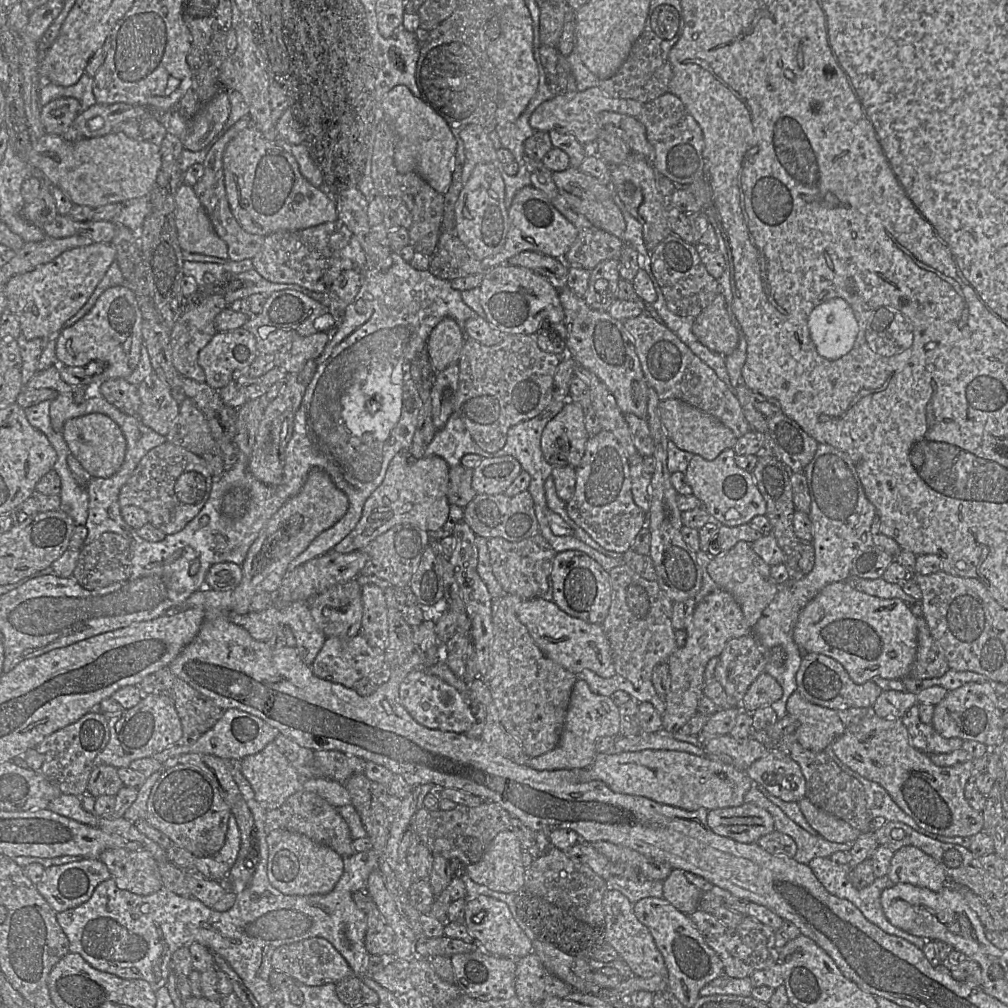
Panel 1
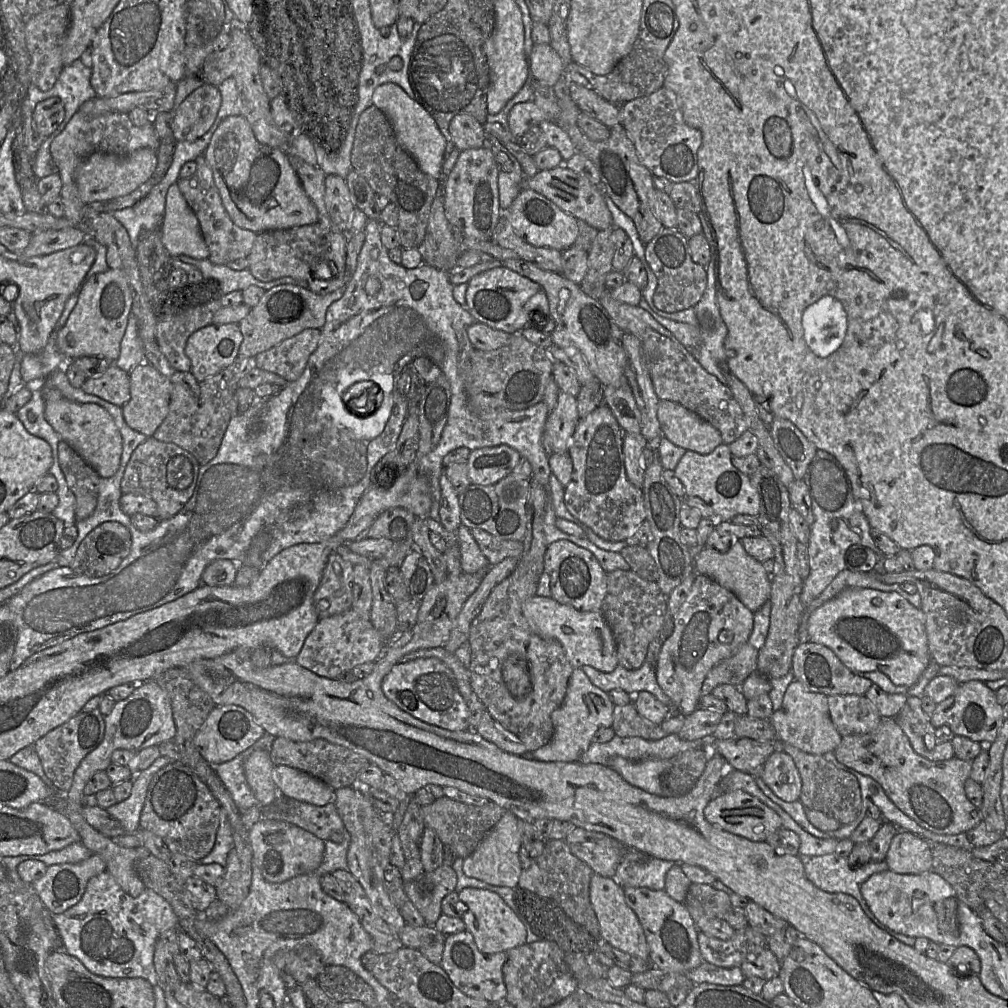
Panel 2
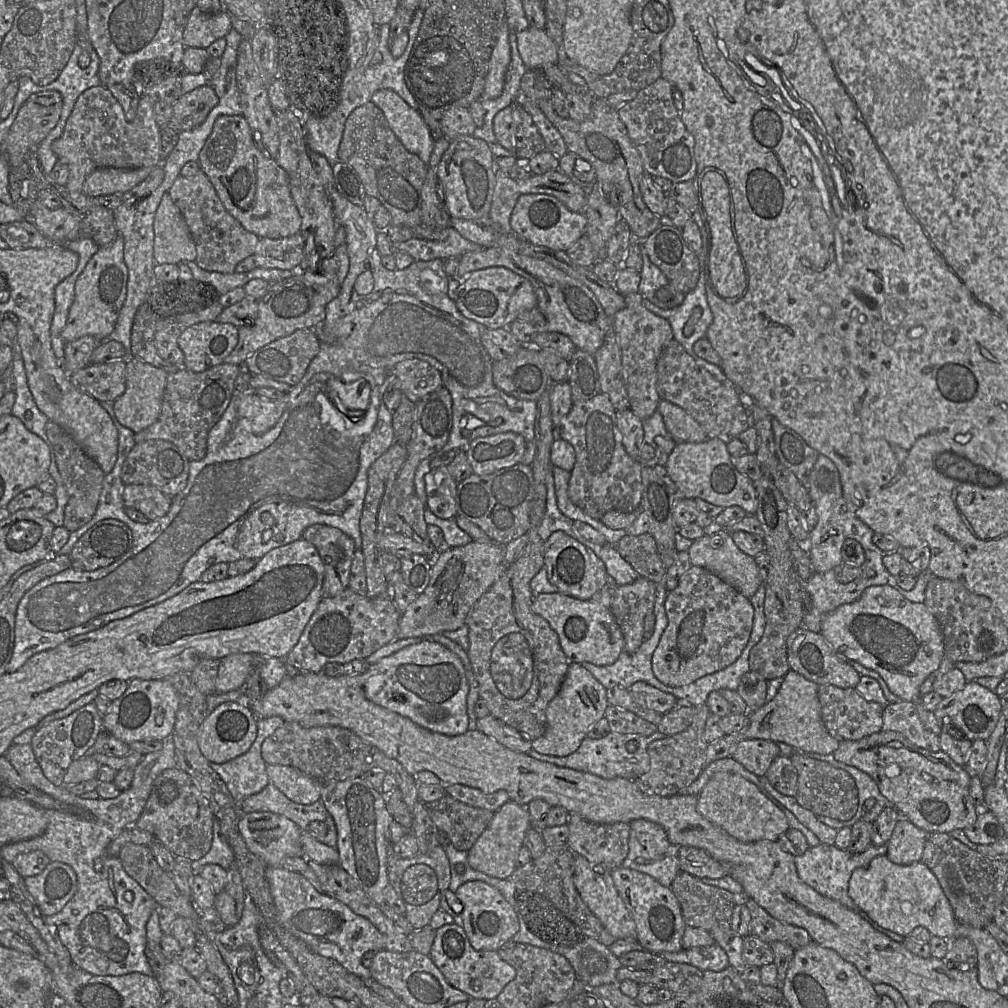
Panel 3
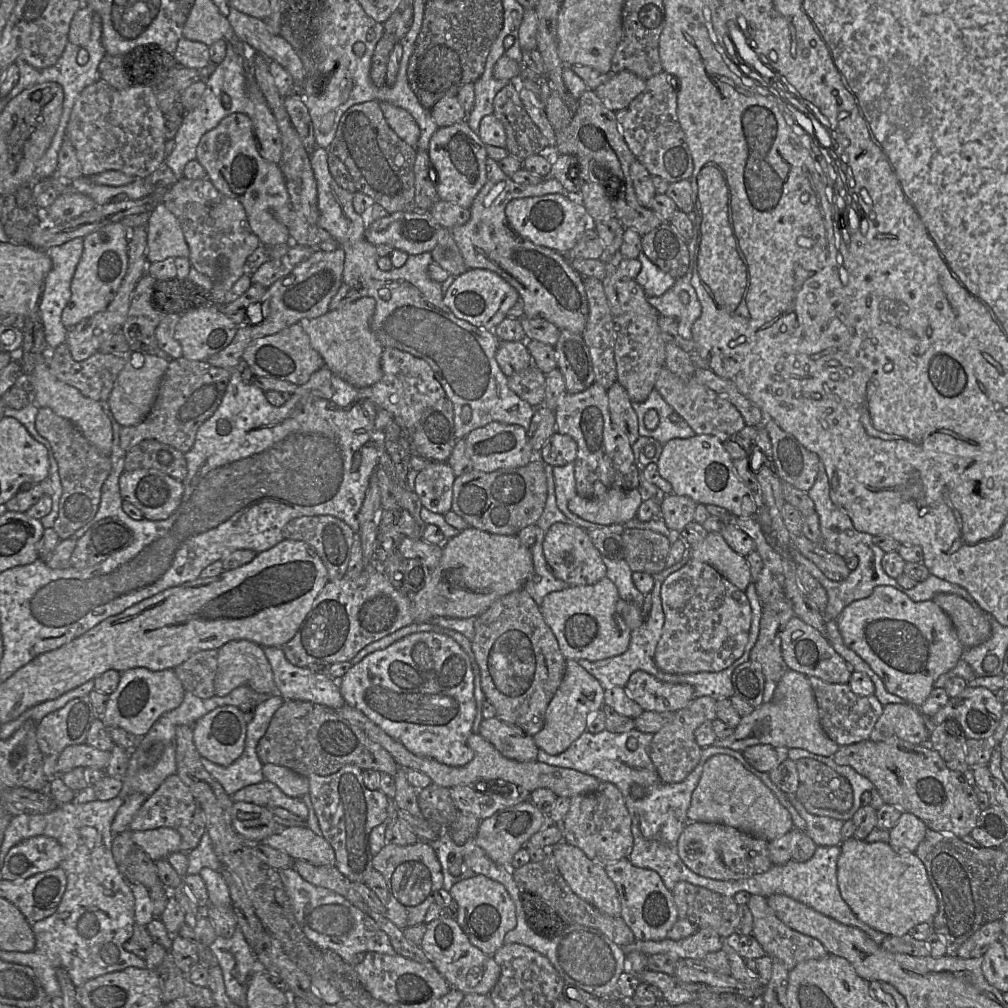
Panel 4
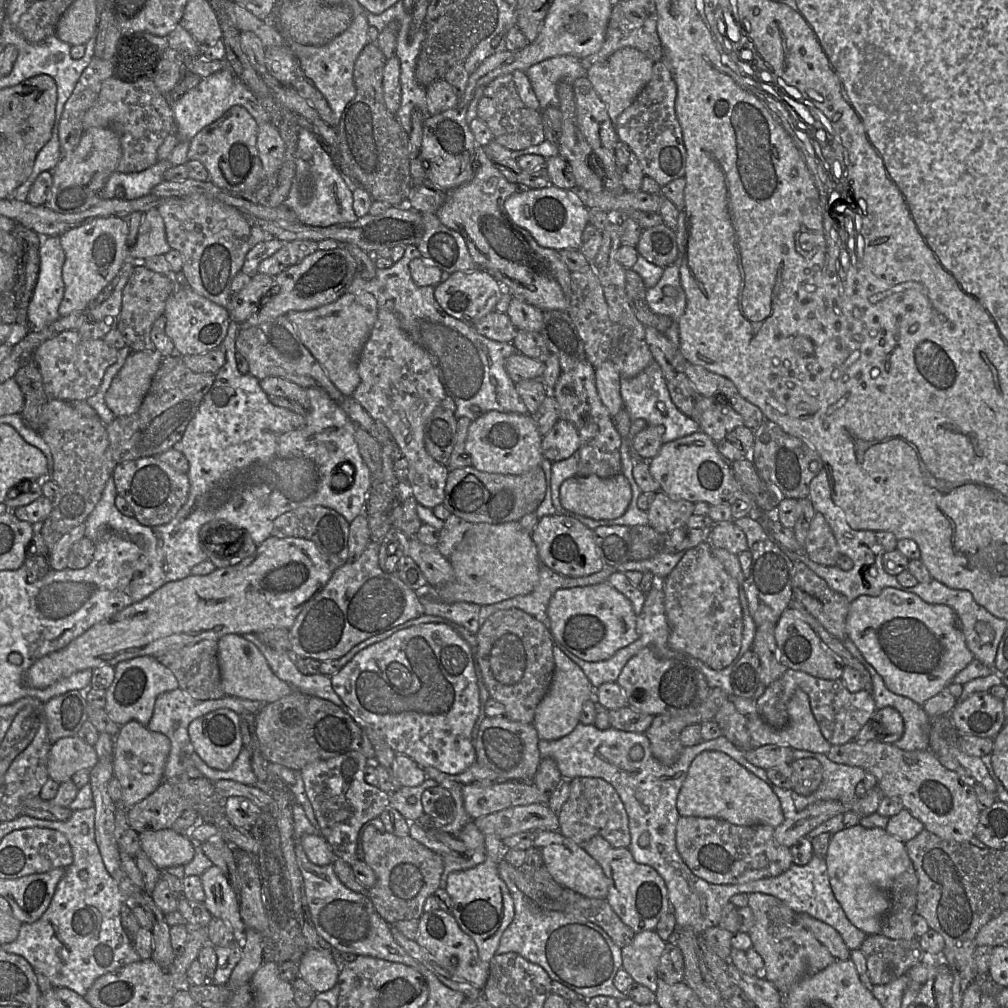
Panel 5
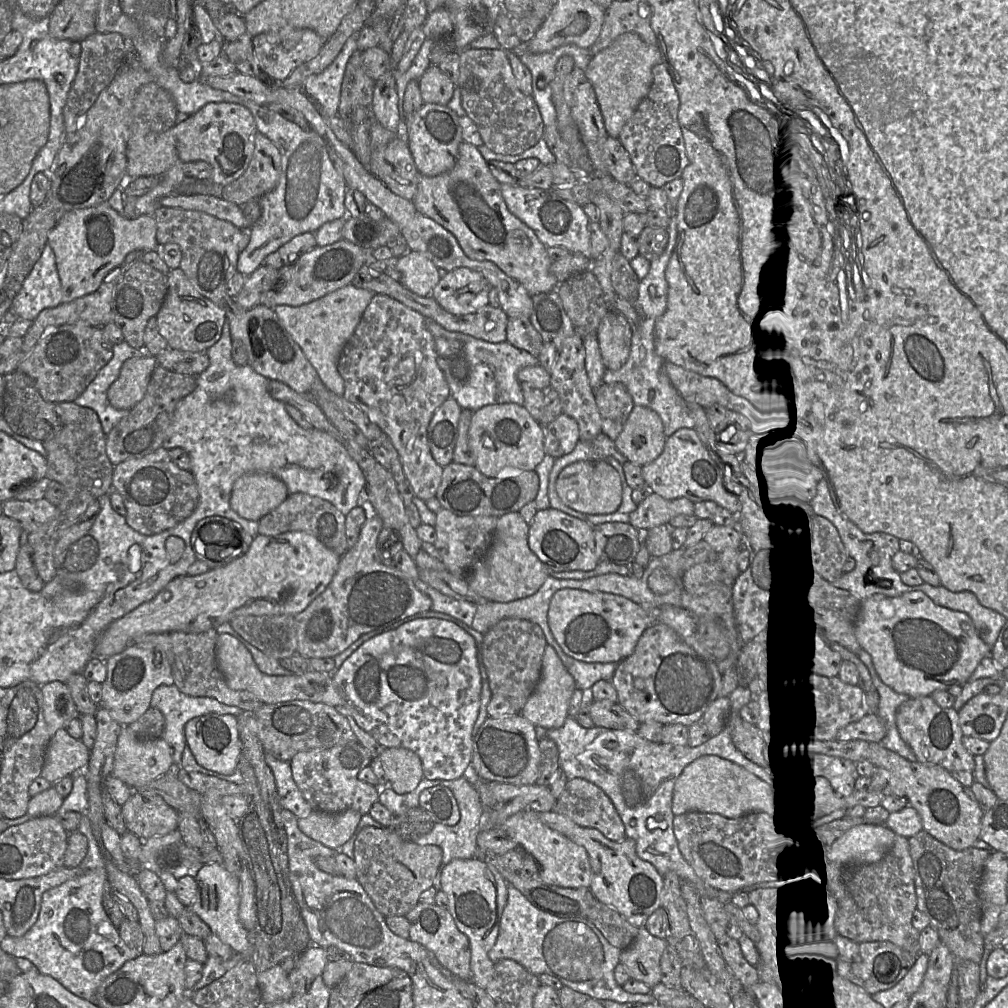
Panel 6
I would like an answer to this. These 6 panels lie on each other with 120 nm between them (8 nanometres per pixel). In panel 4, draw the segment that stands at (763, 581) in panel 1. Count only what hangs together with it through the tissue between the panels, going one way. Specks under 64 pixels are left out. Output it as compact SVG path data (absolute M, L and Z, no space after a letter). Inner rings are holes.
M709 532L700 543L689 548L690 559L713 566L741 591L745 592L752 582L746 558L736 553L720 532Z

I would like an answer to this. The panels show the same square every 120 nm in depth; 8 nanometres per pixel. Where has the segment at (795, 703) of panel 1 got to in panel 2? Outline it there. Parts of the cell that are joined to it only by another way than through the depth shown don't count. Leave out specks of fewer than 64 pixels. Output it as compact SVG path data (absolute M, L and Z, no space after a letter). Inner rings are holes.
M794 679L785 692L781 708L774 711L769 719L776 731L776 738L813 755L834 752L843 737L831 721L827 698L824 694L807 690Z

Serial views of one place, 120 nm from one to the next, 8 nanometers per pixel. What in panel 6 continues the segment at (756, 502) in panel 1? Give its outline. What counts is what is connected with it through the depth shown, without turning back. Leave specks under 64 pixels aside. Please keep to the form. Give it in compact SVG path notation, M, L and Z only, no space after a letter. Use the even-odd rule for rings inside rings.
M681 428L667 437L661 455L642 466L642 475L653 493L666 499L684 497L693 503L713 501L736 516L742 508L740 499L724 487L722 469L713 460L694 428Z

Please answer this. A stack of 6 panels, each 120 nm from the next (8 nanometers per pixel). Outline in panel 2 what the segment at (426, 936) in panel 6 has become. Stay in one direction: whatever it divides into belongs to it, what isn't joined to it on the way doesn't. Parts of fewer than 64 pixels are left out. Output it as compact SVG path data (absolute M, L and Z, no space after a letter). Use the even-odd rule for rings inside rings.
M464 930L445 937L440 967L450 981L467 996L484 999L491 1004L501 1004L507 993L502 967L506 960L505 952L484 954L480 952L471 933Z

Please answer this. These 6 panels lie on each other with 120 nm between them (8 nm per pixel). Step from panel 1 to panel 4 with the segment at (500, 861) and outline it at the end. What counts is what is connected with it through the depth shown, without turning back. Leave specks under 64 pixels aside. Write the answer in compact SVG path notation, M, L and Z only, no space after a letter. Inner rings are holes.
M526 800L481 820L476 834L476 844L493 862L510 867L515 853L525 847L530 837L548 823L548 816L544 815L530 800Z

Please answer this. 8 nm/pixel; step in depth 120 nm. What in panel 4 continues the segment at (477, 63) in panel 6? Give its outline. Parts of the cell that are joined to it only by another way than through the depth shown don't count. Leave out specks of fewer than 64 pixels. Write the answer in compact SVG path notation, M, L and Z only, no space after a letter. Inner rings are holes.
M508 83L495 96L493 114L503 124L505 149L521 160L549 149L548 141L527 113L517 88Z

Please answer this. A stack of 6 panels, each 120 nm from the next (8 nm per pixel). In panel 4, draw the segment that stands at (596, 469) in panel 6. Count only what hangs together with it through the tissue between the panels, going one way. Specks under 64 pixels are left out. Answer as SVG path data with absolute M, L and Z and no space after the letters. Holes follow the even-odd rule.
M596 482L593 497L583 498L577 494L568 502L568 508L591 523L612 525L624 524L637 517L642 502L639 489L607 488Z

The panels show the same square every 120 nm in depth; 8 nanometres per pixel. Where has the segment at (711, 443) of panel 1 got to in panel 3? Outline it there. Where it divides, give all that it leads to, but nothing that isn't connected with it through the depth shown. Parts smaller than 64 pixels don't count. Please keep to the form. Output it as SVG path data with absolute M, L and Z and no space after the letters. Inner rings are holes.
M660 399L657 410L661 413L666 429L675 441L698 443L708 438L699 423L683 408Z

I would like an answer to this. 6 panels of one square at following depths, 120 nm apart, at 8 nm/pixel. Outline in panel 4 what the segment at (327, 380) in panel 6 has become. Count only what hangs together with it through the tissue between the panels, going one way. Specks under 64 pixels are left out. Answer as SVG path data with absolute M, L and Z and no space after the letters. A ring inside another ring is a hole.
M363 297L318 318L298 322L308 334L313 349L323 358L324 366L356 388L371 387L383 377L381 356L384 347L370 328L375 306L373 298Z

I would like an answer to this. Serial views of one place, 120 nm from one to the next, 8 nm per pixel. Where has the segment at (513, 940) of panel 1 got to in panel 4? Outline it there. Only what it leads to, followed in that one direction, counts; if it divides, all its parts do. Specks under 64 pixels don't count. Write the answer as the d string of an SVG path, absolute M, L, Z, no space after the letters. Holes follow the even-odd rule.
M475 875L455 883L449 892L458 904L456 921L469 941L493 956L504 945L505 934L517 924L515 905L505 887L484 875Z

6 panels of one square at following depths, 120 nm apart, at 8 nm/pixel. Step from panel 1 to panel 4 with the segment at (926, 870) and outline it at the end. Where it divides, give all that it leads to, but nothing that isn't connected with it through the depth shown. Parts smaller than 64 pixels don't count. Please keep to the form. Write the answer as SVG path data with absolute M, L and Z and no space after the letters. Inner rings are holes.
M902 812L896 825L889 831L889 844L894 850L915 853L927 829L923 821L915 815Z

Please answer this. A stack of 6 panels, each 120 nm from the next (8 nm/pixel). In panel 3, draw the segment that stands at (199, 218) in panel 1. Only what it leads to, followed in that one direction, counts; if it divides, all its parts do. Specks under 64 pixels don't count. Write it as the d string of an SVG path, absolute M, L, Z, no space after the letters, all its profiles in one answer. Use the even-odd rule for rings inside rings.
M168 191L162 196L157 208L153 228L153 255L157 264L195 261L195 243L181 211Z

